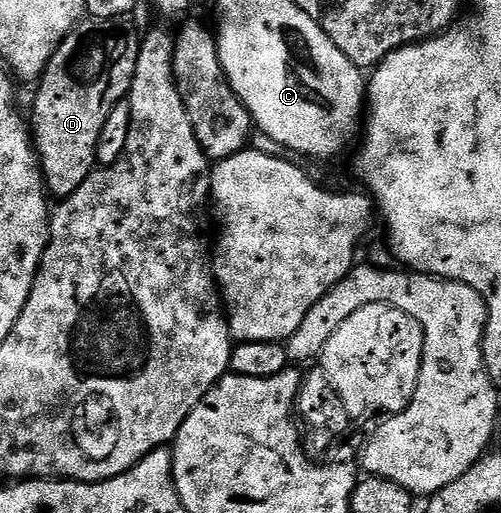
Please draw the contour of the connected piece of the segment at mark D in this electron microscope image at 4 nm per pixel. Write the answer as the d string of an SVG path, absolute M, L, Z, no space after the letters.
M87 16L85 19L75 25L74 30L60 43L60 47L56 47L56 51L52 55L52 59L48 63L48 67L42 72L40 80L37 82L38 94L34 97L34 114L29 114L28 121L32 126L32 140L34 142L34 151L38 155L38 163L42 166L42 179L46 182L46 191L51 198L61 199L70 197L76 191L76 187L80 187L80 183L84 183L84 179L88 179L88 175L93 173L98 160L96 159L96 143L100 140L100 130L104 127L104 122L108 120L108 115L112 115L112 107L116 107L116 103L127 100L130 88L132 87L132 79L136 75L136 63L140 55L140 33L134 30L133 20L119 19L96 19Z

